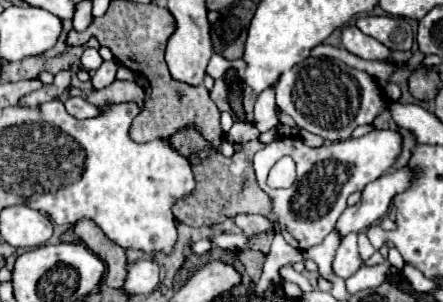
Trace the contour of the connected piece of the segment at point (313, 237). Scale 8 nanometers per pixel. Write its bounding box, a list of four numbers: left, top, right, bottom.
[254,130,402,250]

